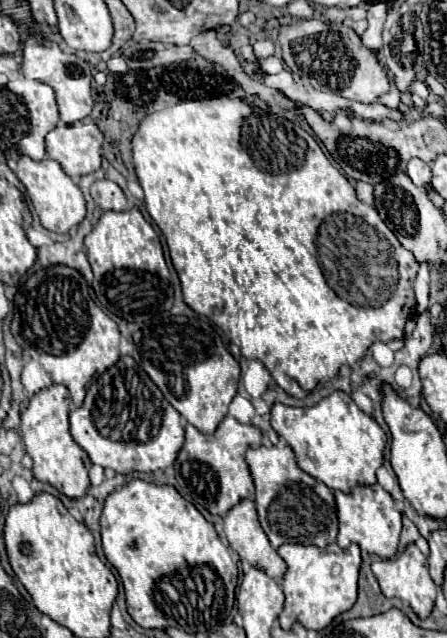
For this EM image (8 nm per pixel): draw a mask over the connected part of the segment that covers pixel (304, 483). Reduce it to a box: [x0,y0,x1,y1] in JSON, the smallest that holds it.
[247,444,339,548]

